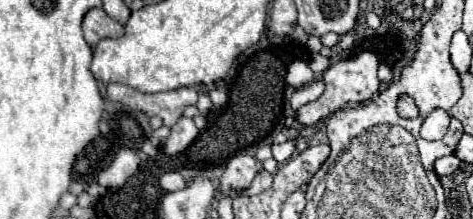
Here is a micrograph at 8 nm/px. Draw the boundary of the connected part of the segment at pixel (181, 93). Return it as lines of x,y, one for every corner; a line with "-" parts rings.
108,84
108,96
148,116
160,116
164,124
166,124
166,118
178,118
180,112
184,112
184,108
194,106
198,100
198,92
194,88
178,88
170,92
142,94
122,84

